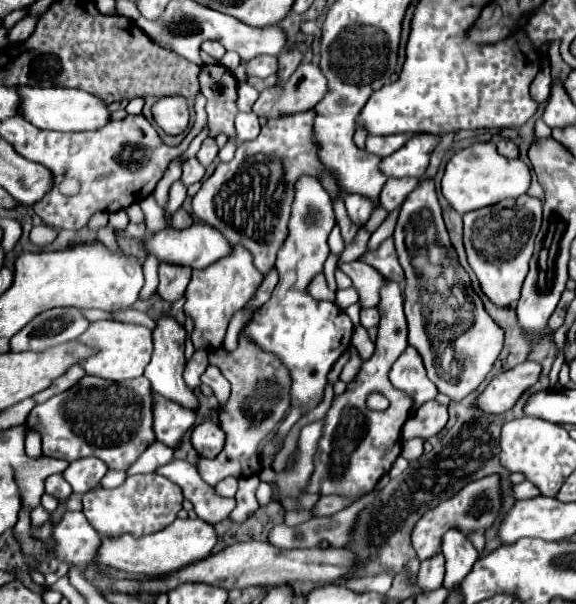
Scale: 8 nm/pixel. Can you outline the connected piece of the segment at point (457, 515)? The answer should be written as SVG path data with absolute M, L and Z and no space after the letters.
M493 475L493 477L483 477L479 481L473 481L469 485L465 485L455 497L439 503L435 509L429 509L417 523L415 523L415 529L411 531L411 545L417 553L417 557L423 561L423 559L429 559L433 557L435 553L441 551L441 537L445 531L457 527L461 529L463 533L469 533L469 531L485 531L489 529L497 515L501 511L501 495L499 495L499 477Z

